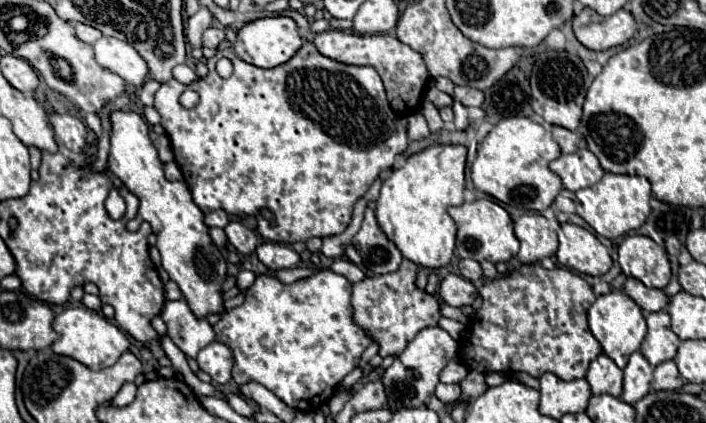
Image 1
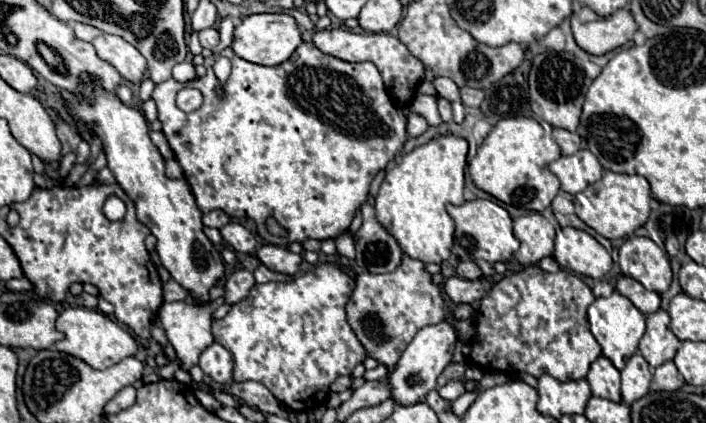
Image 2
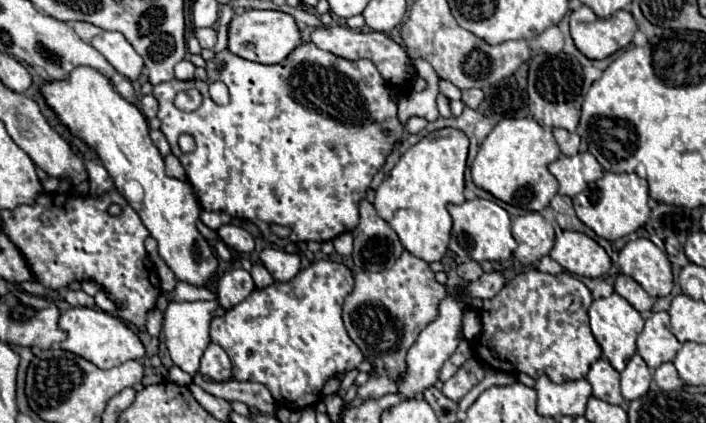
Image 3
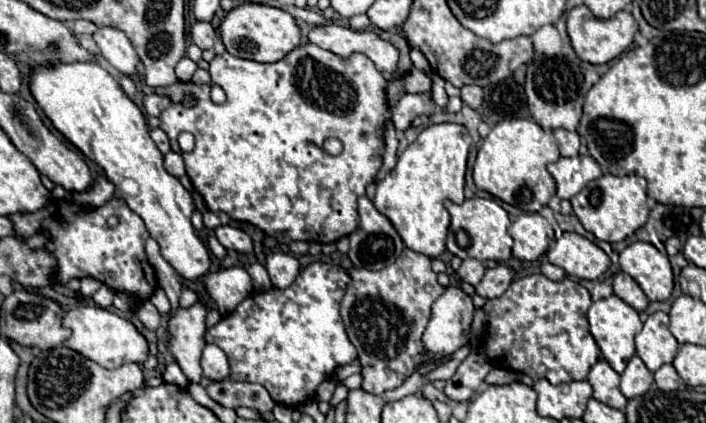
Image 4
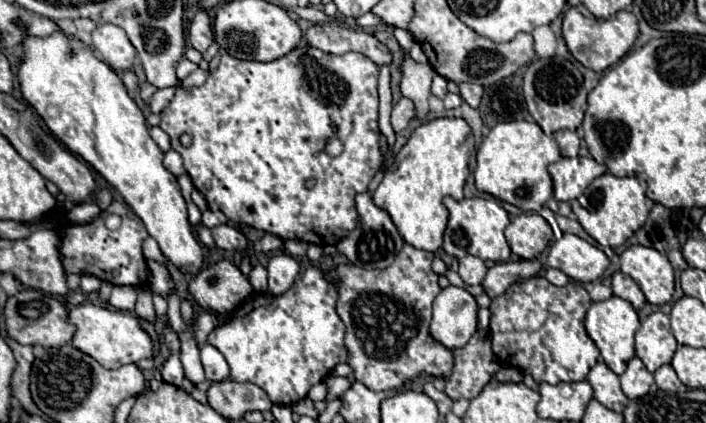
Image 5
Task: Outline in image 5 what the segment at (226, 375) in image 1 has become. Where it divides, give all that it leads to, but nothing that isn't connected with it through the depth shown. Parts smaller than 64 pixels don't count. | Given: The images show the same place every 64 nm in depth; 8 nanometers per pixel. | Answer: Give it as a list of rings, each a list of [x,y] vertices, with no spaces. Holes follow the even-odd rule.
[[[204,344],[200,348],[200,358],[202,358],[202,366],[204,366],[204,372],[206,372],[206,378],[210,382],[220,382],[220,380],[226,380],[228,378],[228,362],[226,358],[220,354],[218,348],[210,346],[210,344]]]

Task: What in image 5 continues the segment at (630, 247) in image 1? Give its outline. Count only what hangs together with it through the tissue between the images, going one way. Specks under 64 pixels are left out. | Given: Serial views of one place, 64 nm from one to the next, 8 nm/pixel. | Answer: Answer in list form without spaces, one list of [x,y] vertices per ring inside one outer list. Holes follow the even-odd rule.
[[[628,246],[620,254],[620,266],[640,286],[650,304],[666,304],[672,300],[674,270],[668,258],[656,252],[656,248]]]

